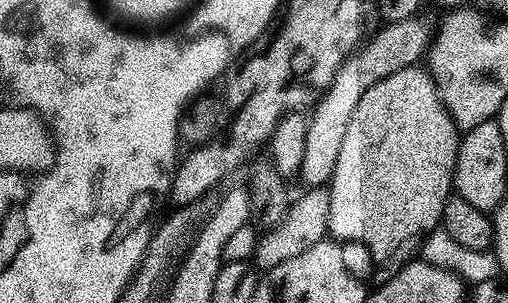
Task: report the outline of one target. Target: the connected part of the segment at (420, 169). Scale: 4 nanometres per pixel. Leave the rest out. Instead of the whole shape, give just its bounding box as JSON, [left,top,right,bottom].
[327,67,459,275]

